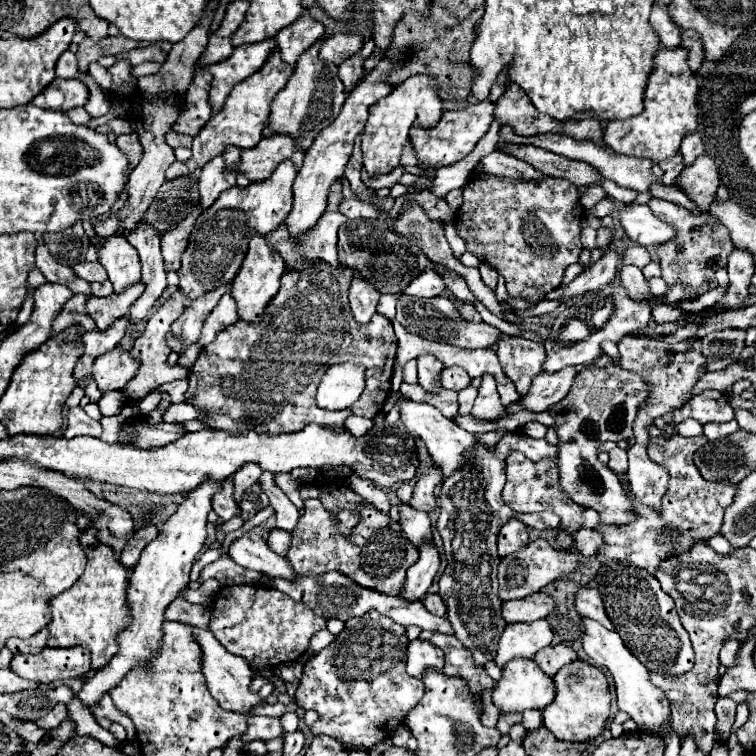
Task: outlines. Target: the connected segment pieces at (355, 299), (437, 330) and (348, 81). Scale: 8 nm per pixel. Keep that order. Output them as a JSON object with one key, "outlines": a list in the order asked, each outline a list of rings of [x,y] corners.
{"outlines":[[[[354,278],[348,290],[348,300],[350,300],[350,310],[356,318],[358,324],[368,324],[372,314],[376,312],[380,294],[376,292],[374,286],[366,284],[362,278]]],[[[400,296],[398,304],[396,304],[396,322],[400,322],[406,328],[406,332],[410,332],[410,334],[416,334],[420,338],[434,340],[434,342],[446,342],[446,344],[452,344],[458,348],[490,348],[502,336],[502,332],[498,328],[494,328],[486,322],[474,324],[474,322],[462,320],[458,310],[454,308],[454,302],[446,296],[438,296],[432,300]]],[[[368,38],[360,52],[356,52],[352,58],[348,58],[344,64],[338,66],[338,78],[342,80],[346,92],[352,92],[352,88],[364,78],[364,60],[374,52],[374,42]]]]}

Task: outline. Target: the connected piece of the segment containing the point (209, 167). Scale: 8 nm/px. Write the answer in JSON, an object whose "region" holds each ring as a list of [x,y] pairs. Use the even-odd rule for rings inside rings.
{"region":[[[230,146],[230,148],[226,148],[224,154],[220,154],[218,158],[212,158],[202,168],[200,178],[198,178],[202,210],[212,206],[224,190],[228,190],[236,184],[236,170],[232,170],[230,166],[236,166],[238,160],[240,160],[240,148]]]}

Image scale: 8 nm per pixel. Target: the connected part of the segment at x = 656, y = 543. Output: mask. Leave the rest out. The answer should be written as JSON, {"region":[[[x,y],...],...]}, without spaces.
{"region":[[[672,436],[672,438],[652,438],[648,444],[648,456],[652,462],[660,464],[668,470],[668,490],[662,498],[662,512],[656,514],[654,510],[642,506],[638,500],[634,500],[638,520],[626,524],[626,526],[598,526],[596,530],[604,536],[604,546],[598,552],[598,562],[604,564],[606,560],[628,560],[636,564],[638,568],[648,570],[650,574],[656,574],[660,560],[676,556],[686,552],[694,542],[708,540],[710,536],[716,536],[720,532],[720,522],[724,516],[724,510],[728,504],[732,504],[736,486],[734,484],[718,484],[708,482],[700,476],[692,462],[692,454],[702,448],[708,442],[706,436],[696,438],[684,438],[684,436]]]}

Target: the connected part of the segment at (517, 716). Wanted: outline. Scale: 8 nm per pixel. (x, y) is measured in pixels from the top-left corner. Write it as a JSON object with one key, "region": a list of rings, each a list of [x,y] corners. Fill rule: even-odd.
{"region":[[[500,712],[500,716],[498,716],[498,724],[496,724],[496,728],[502,732],[502,734],[508,734],[508,730],[510,730],[510,726],[514,726],[514,724],[518,724],[522,720],[522,714],[520,712]]]}

